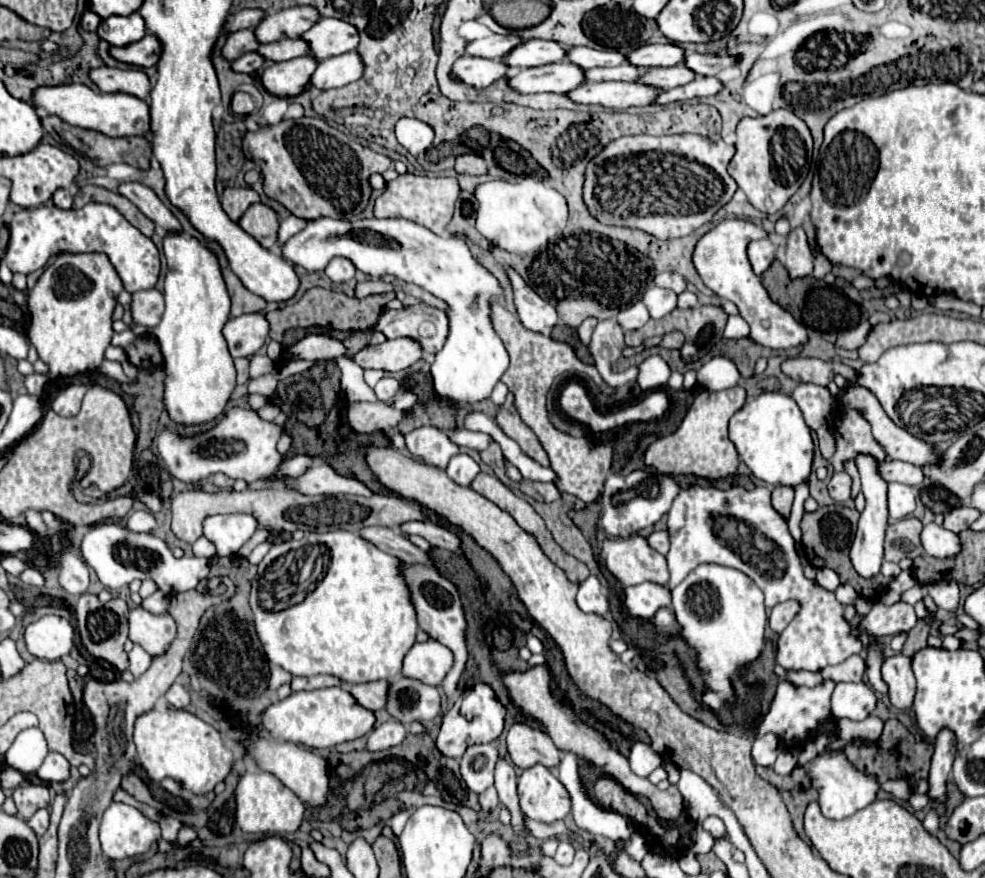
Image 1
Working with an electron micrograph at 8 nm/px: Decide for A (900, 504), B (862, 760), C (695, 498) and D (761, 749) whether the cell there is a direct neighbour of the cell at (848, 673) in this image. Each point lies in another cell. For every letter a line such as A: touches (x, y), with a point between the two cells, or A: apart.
A: apart
B: apart
C: touches (841, 661)
D: apart

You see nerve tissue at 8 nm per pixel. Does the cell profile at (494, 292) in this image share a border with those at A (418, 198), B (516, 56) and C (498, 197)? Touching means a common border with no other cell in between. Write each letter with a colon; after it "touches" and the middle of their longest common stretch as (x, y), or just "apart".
A: touches (409, 220)
B: apart
C: apart

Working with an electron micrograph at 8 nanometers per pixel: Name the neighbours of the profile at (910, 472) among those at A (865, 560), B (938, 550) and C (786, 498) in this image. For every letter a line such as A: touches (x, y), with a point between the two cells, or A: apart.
A: touches (880, 474)
B: apart
C: apart

